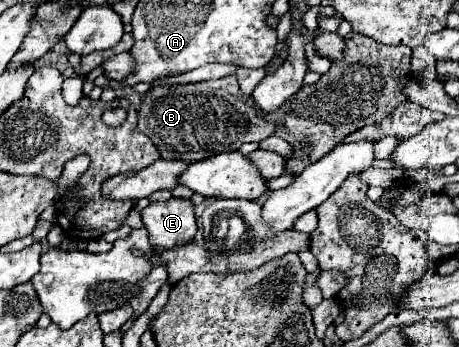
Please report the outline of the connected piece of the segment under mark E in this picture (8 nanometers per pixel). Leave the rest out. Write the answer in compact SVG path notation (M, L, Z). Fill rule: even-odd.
M171 197L169 201L149 203L141 211L141 221L149 231L149 243L159 249L187 245L197 233L195 205L191 199Z

